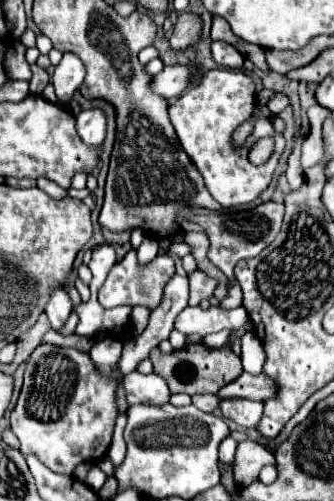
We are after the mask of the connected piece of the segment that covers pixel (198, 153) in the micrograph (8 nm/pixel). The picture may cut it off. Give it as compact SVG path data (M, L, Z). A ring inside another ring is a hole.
M209 69L199 77L199 81L193 83L193 87L183 91L183 95L177 97L177 101L169 107L169 117L181 147L203 175L205 185L213 195L213 199L217 199L223 207L251 203L255 197L259 197L259 193L267 189L267 185L271 183L275 165L285 149L285 141L281 141L281 135L275 133L275 127L269 121L257 121L253 135L241 149L231 147L233 129L241 121L251 117L253 107L255 107L255 85L251 77L247 77L241 71L229 71L229 69ZM263 137L275 139L275 151L267 163L253 165L247 159L247 153L253 147L253 143Z

